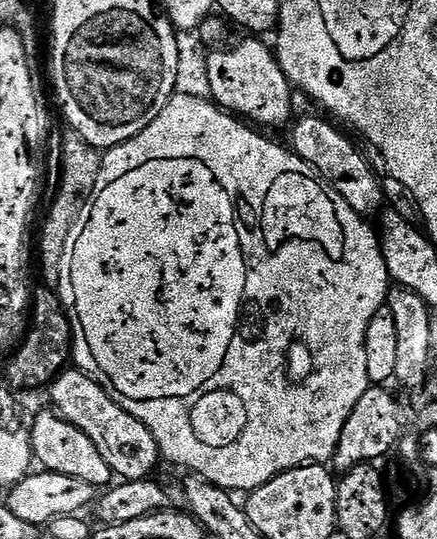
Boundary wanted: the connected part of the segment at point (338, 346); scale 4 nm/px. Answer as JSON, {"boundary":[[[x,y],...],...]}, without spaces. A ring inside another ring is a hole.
{"boundary":[[[181,95],[171,97],[170,102],[159,111],[157,117],[144,131],[140,131],[123,145],[105,150],[100,175],[96,179],[94,188],[94,209],[90,209],[90,221],[86,221],[86,229],[82,229],[82,237],[78,237],[78,245],[74,245],[74,285],[78,285],[78,313],[82,313],[81,340],[86,343],[88,347],[86,351],[89,355],[83,363],[81,362],[80,368],[110,398],[120,403],[120,407],[124,407],[128,415],[140,419],[140,423],[144,423],[148,431],[152,431],[161,456],[165,460],[167,457],[172,464],[191,469],[194,472],[191,474],[197,475],[201,480],[219,485],[221,489],[253,491],[259,489],[264,483],[268,483],[276,475],[294,469],[298,465],[326,463],[333,458],[336,443],[340,441],[340,431],[344,431],[344,423],[348,423],[348,415],[352,415],[352,407],[356,407],[356,403],[360,403],[360,395],[364,395],[364,391],[372,387],[368,379],[368,359],[364,356],[364,339],[368,331],[368,323],[372,323],[372,315],[376,315],[376,311],[380,311],[387,304],[392,282],[388,267],[384,263],[379,234],[375,230],[374,233],[370,230],[371,222],[367,218],[352,211],[352,207],[348,207],[344,198],[319,180],[312,172],[311,166],[301,161],[285,144],[277,145],[276,142],[269,141],[258,133],[241,133],[237,123],[234,122],[237,120],[233,116],[224,115],[223,110],[215,105],[213,100],[203,97],[181,97]],[[90,356],[95,356],[98,361],[93,361]]]}

